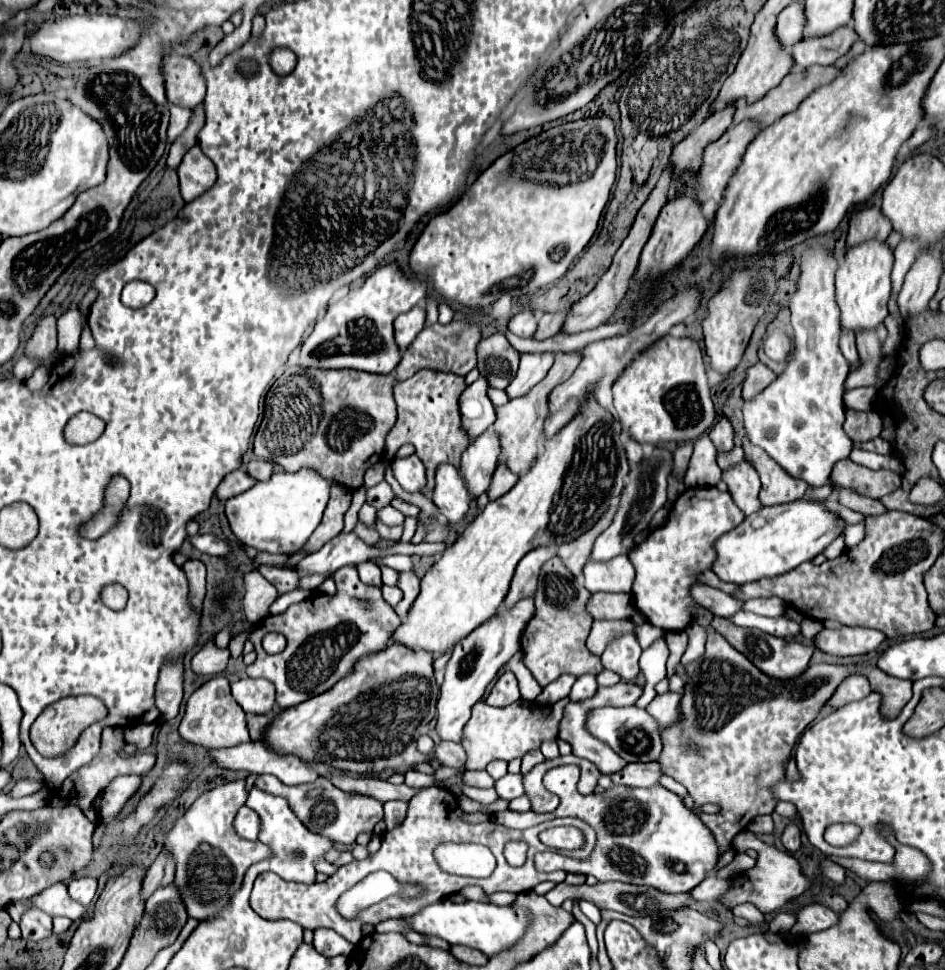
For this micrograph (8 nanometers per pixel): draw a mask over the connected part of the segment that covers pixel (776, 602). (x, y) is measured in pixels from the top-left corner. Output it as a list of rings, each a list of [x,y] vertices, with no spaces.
[[[758,597],[758,599],[746,601],[744,609],[764,617],[782,617],[786,611],[786,603],[780,597]]]

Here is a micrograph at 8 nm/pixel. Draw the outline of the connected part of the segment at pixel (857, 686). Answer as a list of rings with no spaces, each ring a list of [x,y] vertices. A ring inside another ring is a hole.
[[[852,675],[848,677],[846,681],[842,681],[836,689],[836,693],[832,695],[832,699],[828,701],[828,705],[834,705],[834,707],[842,707],[850,701],[856,701],[856,699],[862,699],[866,697],[871,690],[867,690],[865,686],[861,686],[860,675]]]

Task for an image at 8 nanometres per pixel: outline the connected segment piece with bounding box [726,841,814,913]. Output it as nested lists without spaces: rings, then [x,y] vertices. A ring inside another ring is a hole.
[[[762,841],[762,847],[758,849],[758,861],[752,869],[744,873],[748,877],[748,883],[742,883],[742,875],[736,875],[736,887],[726,895],[726,905],[734,907],[740,903],[754,903],[762,913],[774,913],[778,909],[784,909],[790,901],[798,899],[806,891],[812,889],[812,881],[802,873],[800,863],[796,857],[792,857],[786,849],[776,849],[774,845],[766,845]],[[750,883],[752,883],[752,893],[750,893]]]

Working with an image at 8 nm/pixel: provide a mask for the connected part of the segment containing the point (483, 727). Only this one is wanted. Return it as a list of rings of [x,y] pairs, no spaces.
[[[518,699],[508,707],[492,707],[484,701],[478,701],[472,707],[472,717],[464,725],[462,747],[468,753],[466,769],[484,769],[494,759],[510,761],[514,757],[524,757],[528,751],[538,749],[542,741],[554,739],[558,735],[558,725],[564,717],[564,707],[570,699],[562,699],[554,705],[538,705],[534,701]]]

